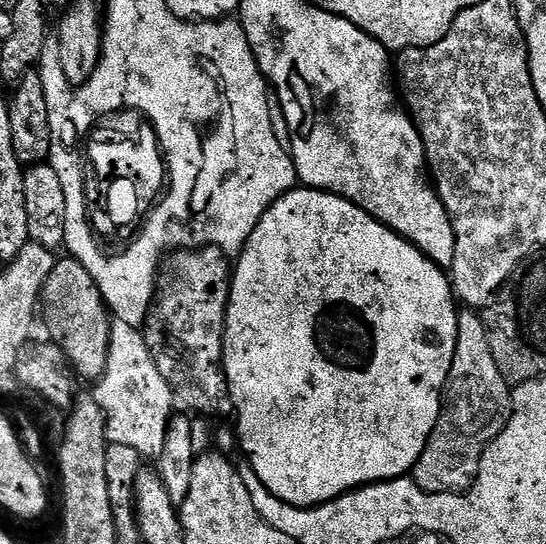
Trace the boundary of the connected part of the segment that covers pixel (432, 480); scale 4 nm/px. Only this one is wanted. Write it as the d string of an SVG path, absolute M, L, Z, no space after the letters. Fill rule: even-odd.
M472 309L460 311L458 345L448 374L440 419L422 457L410 472L415 483L432 495L467 492L480 475L486 449L512 420L513 388L494 357L485 320L476 315L479 314Z

